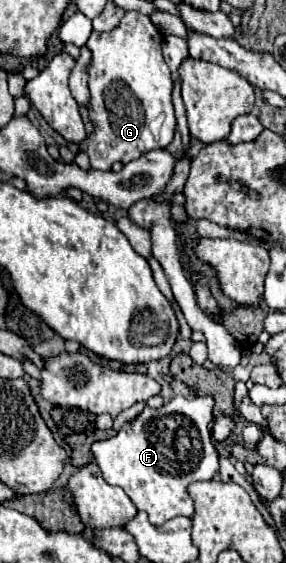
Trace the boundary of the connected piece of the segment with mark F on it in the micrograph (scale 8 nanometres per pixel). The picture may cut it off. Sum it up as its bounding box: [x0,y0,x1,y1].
[92,397,218,525]

